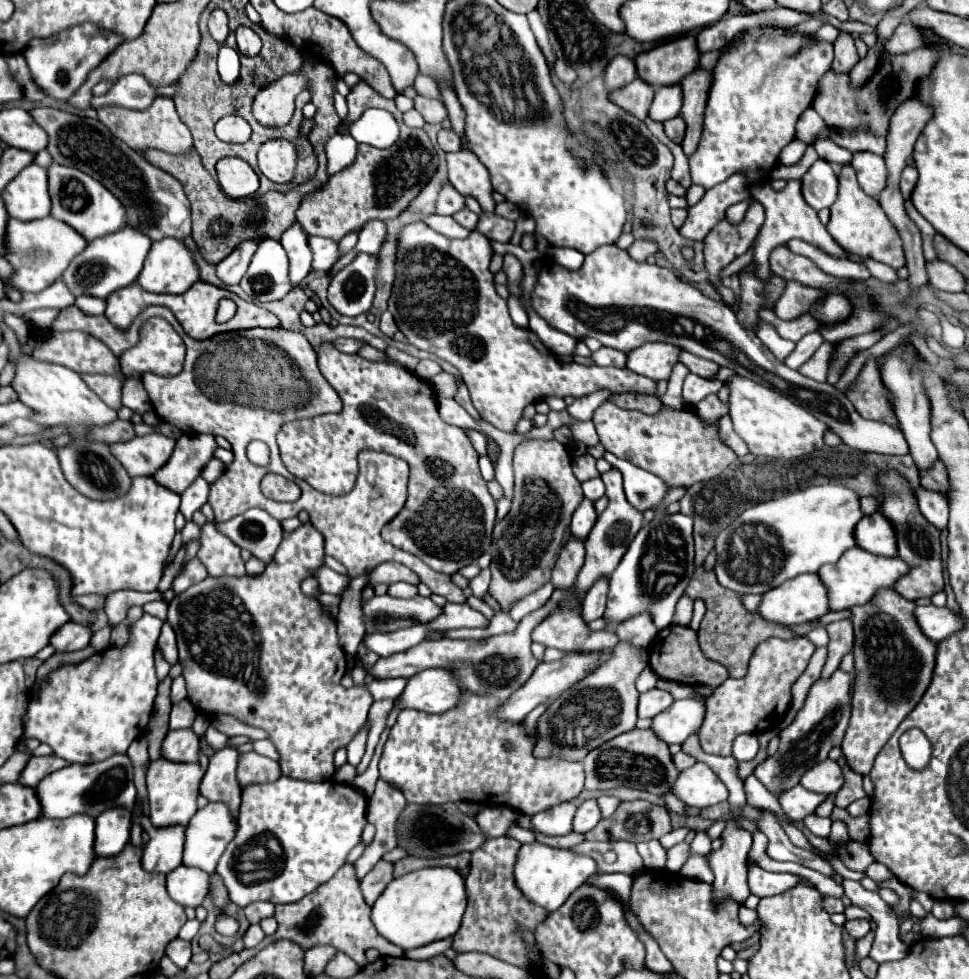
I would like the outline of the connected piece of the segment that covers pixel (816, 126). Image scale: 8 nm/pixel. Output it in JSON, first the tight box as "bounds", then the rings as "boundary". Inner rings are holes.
{"bounds":[797,107,828,141],"boundary":[[[809,107],[797,122],[797,137],[803,139],[803,141],[811,141],[821,129],[825,128],[828,127],[823,123],[823,119]]]}

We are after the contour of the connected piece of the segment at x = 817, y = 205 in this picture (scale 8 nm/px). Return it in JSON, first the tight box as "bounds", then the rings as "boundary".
{"bounds":[803,161,837,211],"boundary":[[[815,161],[803,175],[803,197],[817,211],[837,201],[837,175],[827,161]]]}

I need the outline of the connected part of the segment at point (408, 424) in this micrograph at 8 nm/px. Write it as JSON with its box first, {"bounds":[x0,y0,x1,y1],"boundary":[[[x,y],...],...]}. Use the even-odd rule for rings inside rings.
{"bounds":[277,353,495,575],"boundary":[[[341,353],[341,381],[329,383],[339,393],[343,401],[343,411],[291,421],[283,425],[283,429],[277,435],[277,443],[287,471],[323,493],[345,495],[353,487],[359,451],[373,449],[401,457],[411,467],[409,497],[401,513],[385,525],[383,539],[403,551],[417,555],[431,569],[447,575],[453,575],[461,567],[479,559],[491,545],[491,533],[495,525],[495,501],[489,495],[487,483],[479,473],[479,455],[473,449],[465,429],[441,421],[437,413],[435,389],[405,367],[381,365],[381,361],[367,361],[359,355],[345,353]]]}

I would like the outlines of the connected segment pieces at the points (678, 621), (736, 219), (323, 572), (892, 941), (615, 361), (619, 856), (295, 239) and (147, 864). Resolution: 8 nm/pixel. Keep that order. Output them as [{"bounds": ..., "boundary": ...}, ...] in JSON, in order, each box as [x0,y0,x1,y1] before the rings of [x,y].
[{"bounds":[675,595,693,625],"boundary":[[[685,595],[679,599],[679,605],[675,609],[675,625],[689,625],[691,621],[691,615],[693,615],[693,601]]]},{"bounds":[725,196,754,224],"boundary":[[[750,196],[748,199],[729,207],[725,212],[726,219],[731,224],[739,224],[743,220],[748,207],[754,200],[754,197]]]},{"bounds":[317,567,347,595],"boundary":[[[325,567],[325,569],[319,569],[319,573],[317,573],[317,583],[319,583],[319,591],[337,595],[337,593],[345,587],[347,577],[343,577],[343,575],[331,571],[329,567]]]},{"bounds":[843,879,908,963],"boundary":[[[845,879],[843,889],[845,889],[845,895],[851,899],[851,903],[863,907],[877,923],[877,929],[875,929],[877,935],[875,935],[869,957],[873,957],[877,963],[905,958],[908,954],[908,947],[898,937],[899,919],[887,907],[887,903],[877,893],[863,889],[857,881]]]},{"bounds":[591,347,627,367],"boundary":[[[601,347],[597,353],[591,355],[593,363],[599,365],[599,367],[625,367],[625,361],[627,361],[627,355],[617,351],[617,349],[611,349],[611,347]]]},{"bounds":[575,841,645,875],"boundary":[[[583,841],[575,847],[577,853],[585,853],[595,859],[601,873],[627,873],[637,875],[645,869],[635,843],[627,841],[607,841],[607,843],[591,843]]]},{"bounds":[281,221,311,283],"boundary":[[[299,221],[281,235],[281,245],[289,255],[291,281],[301,283],[311,271],[311,247],[307,241],[307,233]]]},{"bounds":[132,812,185,873],"boundary":[[[132,812],[132,822],[137,821],[147,833],[149,841],[143,847],[143,869],[155,873],[171,873],[183,863],[183,845],[185,845],[185,829],[179,825],[171,829],[155,829],[144,815]]]}]

